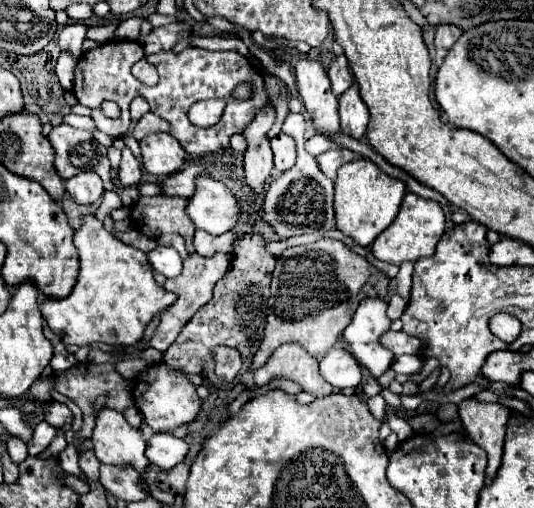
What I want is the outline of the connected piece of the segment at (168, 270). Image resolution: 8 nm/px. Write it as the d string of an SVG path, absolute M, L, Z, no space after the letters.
M157 246L155 250L151 250L149 254L149 262L151 266L161 272L165 278L175 278L179 276L181 268L183 268L183 260L179 256L179 252L171 246Z

